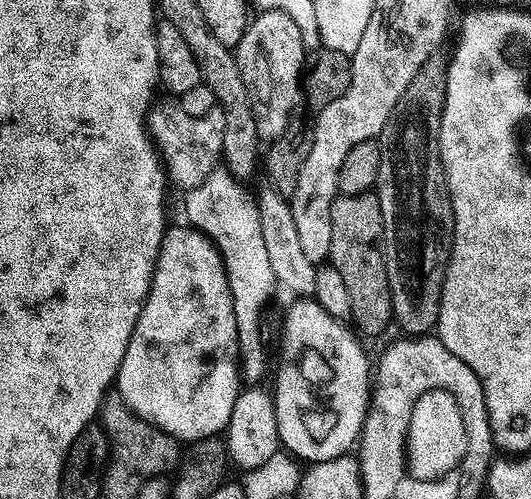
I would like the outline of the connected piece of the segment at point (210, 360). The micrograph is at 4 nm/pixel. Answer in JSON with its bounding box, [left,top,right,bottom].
[114,225,242,441]

